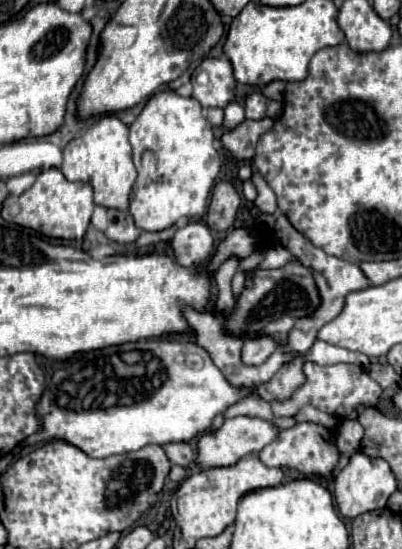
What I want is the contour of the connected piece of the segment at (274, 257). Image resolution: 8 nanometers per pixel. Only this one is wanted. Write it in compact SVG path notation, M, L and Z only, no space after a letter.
M273 246L268 248L265 258L259 266L250 270L246 277L250 278L253 276L253 272L257 269L275 269L283 267L285 264L292 260L292 254L283 247Z

